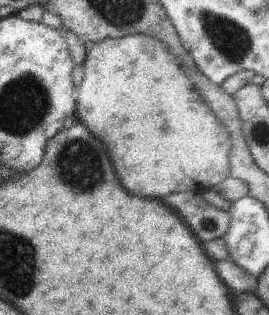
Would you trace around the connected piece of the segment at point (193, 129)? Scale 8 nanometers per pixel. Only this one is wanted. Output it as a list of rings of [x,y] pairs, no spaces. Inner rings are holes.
[[[131,34],[120,38],[107,38],[103,41],[98,41],[93,45],[93,48],[87,52],[86,59],[83,62],[85,65],[84,77],[81,85],[75,88],[75,95],[79,95],[77,99],[77,117],[79,121],[95,135],[99,137],[107,151],[109,157],[113,161],[113,167],[121,179],[121,183],[125,185],[127,191],[131,191],[137,197],[167,197],[173,191],[189,191],[195,189],[195,185],[203,185],[203,189],[215,188],[218,183],[227,179],[230,175],[229,149],[231,149],[231,141],[229,141],[229,133],[225,131],[225,127],[219,123],[219,119],[215,117],[215,113],[209,109],[207,101],[199,95],[193,87],[191,77],[187,75],[188,71],[182,66],[182,63],[172,54],[168,45],[153,36],[148,34]]]

